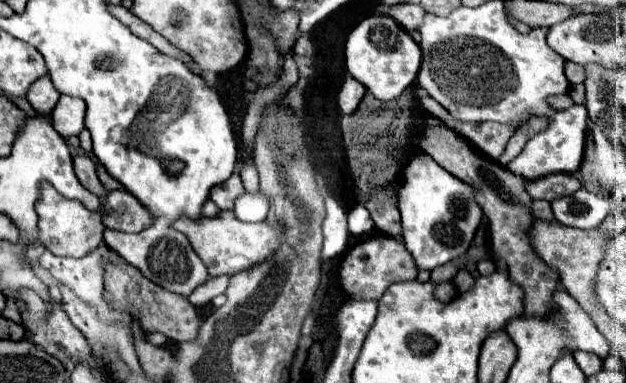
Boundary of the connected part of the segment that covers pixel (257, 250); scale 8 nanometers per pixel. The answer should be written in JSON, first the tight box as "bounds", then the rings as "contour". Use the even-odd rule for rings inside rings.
{"bounds":[173,210,281,276],"contour":[[[221,210],[217,218],[205,218],[201,216],[197,222],[191,218],[177,218],[177,224],[173,224],[177,230],[181,230],[193,250],[199,254],[201,262],[207,266],[209,276],[221,276],[221,274],[237,274],[253,264],[259,264],[267,260],[281,244],[281,230],[271,226],[269,222],[261,224],[249,224],[241,222],[233,210]]]}

